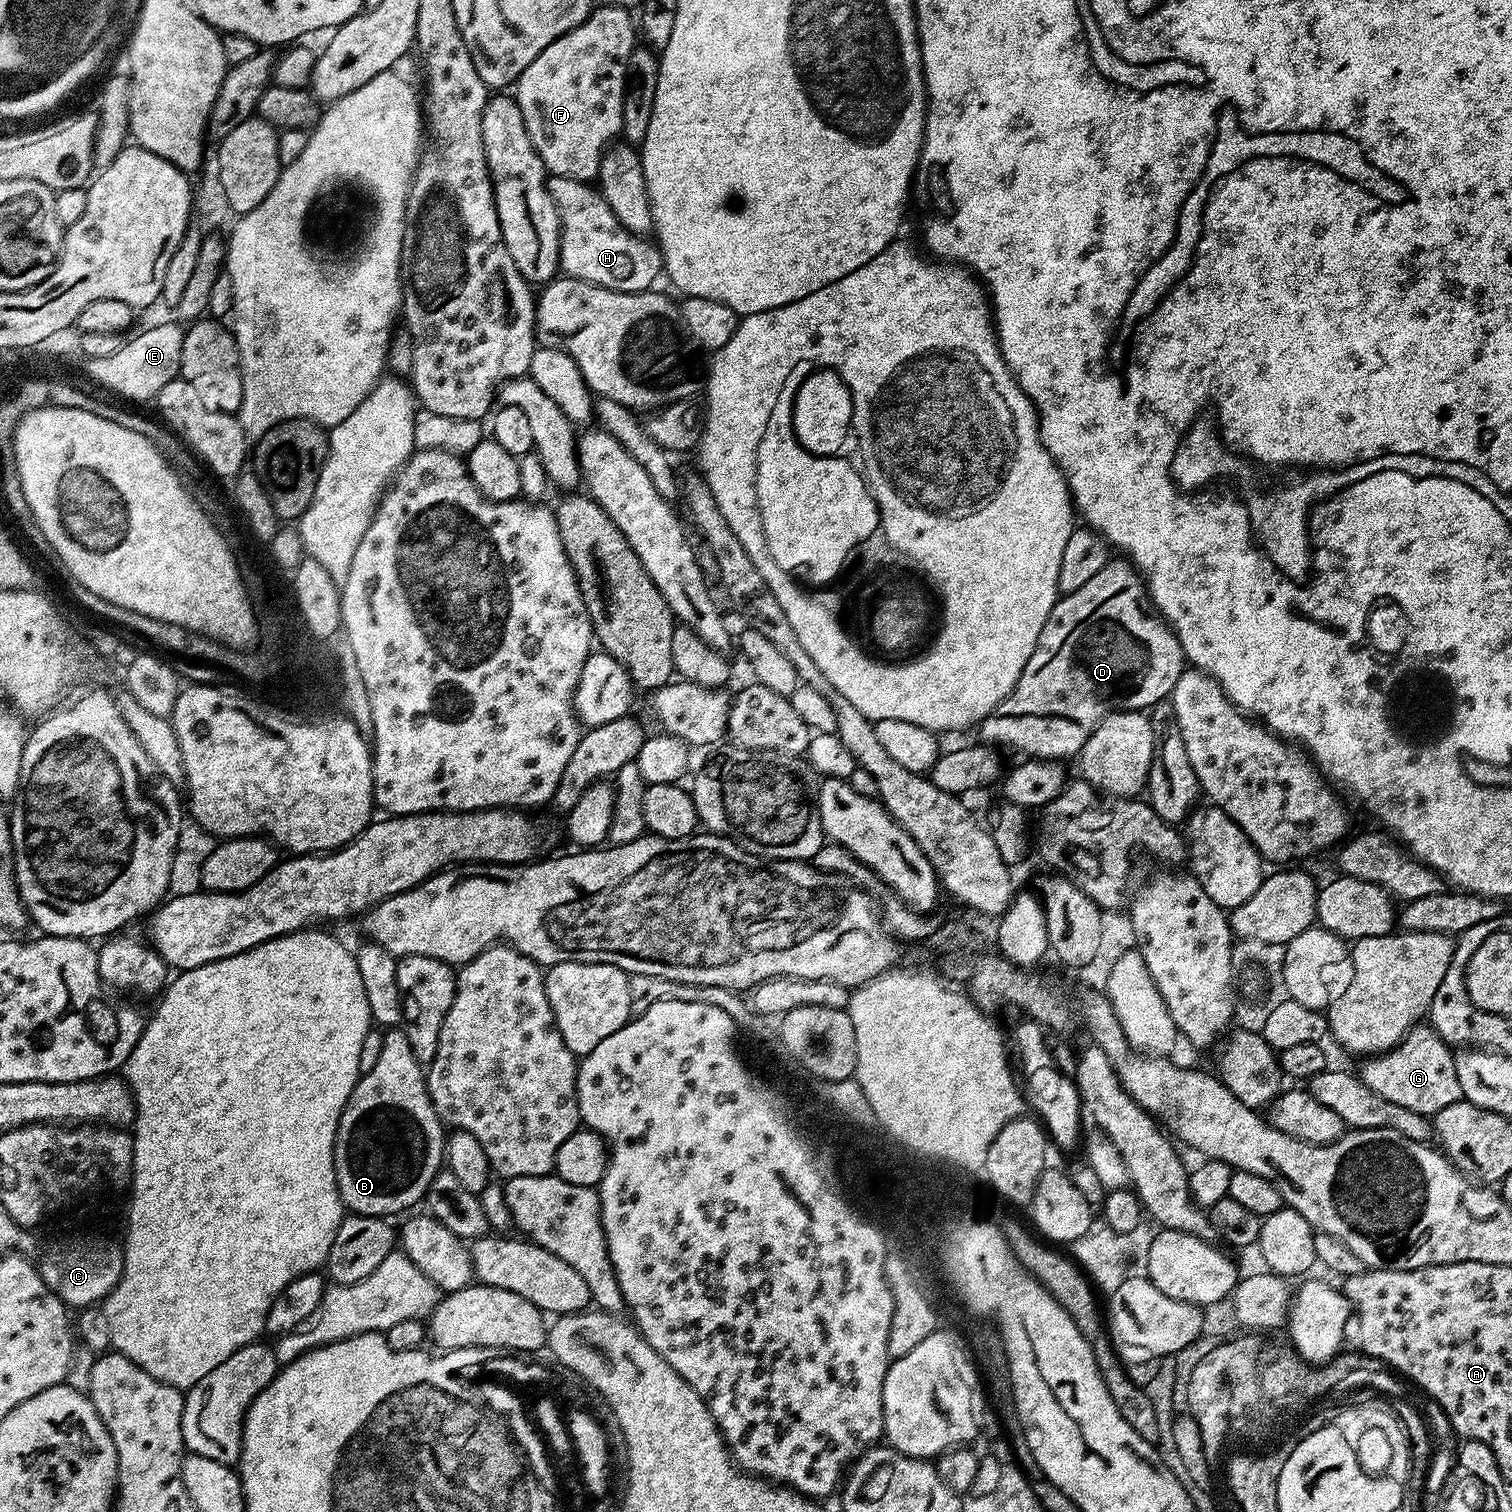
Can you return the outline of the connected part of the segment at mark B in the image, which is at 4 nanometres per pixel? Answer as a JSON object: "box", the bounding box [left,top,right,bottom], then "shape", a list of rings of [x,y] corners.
{"box":[334,1026,446,1218],"shape":[[[397,1026],[394,1028],[389,1028],[384,1032],[384,1041],[382,1042],[382,1050],[378,1053],[378,1062],[374,1062],[374,1070],[370,1070],[369,1072],[363,1073],[361,1075],[360,1081],[356,1083],[354,1086],[354,1090],[350,1094],[350,1098],[346,1102],[346,1106],[344,1107],[344,1113],[340,1116],[340,1121],[338,1122],[338,1130],[336,1131],[336,1149],[334,1150],[334,1166],[336,1167],[336,1185],[338,1186],[338,1190],[340,1191],[340,1200],[344,1203],[345,1209],[349,1213],[356,1213],[360,1216],[377,1216],[383,1218],[392,1218],[392,1215],[395,1212],[404,1212],[407,1213],[409,1210],[407,1208],[412,1208],[416,1203],[423,1201],[428,1192],[428,1187],[431,1185],[432,1179],[438,1175],[438,1173],[442,1169],[442,1165],[446,1160],[446,1128],[442,1123],[440,1115],[436,1112],[436,1107],[434,1106],[434,1102],[430,1098],[430,1094],[428,1093],[428,1081],[426,1079],[425,1069],[418,1062],[418,1058],[414,1058],[414,1050],[410,1050],[410,1038],[406,1038],[406,1034],[404,1033],[403,1027]]]}

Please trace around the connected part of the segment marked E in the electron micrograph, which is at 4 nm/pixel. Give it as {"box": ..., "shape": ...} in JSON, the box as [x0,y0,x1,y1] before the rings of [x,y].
{"box":[87,321,185,402],"shape":[[[175,321],[152,326],[129,341],[123,341],[118,350],[104,358],[87,359],[87,374],[100,385],[118,395],[136,402],[153,401],[158,390],[177,379],[180,371],[182,342],[185,329]]]}

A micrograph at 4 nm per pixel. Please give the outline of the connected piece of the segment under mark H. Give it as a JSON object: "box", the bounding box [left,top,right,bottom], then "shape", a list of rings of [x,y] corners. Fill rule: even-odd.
{"box":[547,177,662,292],"shape":[[[547,177],[548,193],[560,215],[560,267],[565,277],[585,280],[615,292],[647,292],[659,276],[662,276],[660,249],[651,239],[635,236],[610,210],[604,196],[591,183],[574,178]]]}

